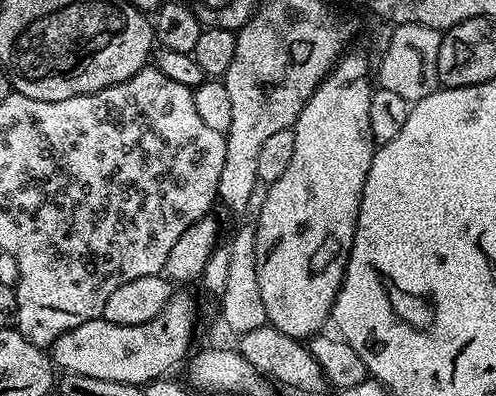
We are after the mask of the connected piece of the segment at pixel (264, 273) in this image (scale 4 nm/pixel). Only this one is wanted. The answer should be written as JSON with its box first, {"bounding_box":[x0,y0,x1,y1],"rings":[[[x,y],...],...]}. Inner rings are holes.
{"bounding_box":[253,52,375,339],"rings":[[[347,52],[339,57],[337,65],[331,69],[330,74],[316,87],[316,91],[308,99],[308,103],[304,103],[304,107],[300,111],[300,115],[293,123],[294,142],[292,143],[292,159],[288,163],[288,168],[284,170],[284,175],[280,175],[280,179],[269,182],[266,198],[262,201],[262,206],[258,209],[258,225],[253,226],[254,243],[256,253],[256,283],[260,285],[260,299],[264,301],[264,311],[266,319],[270,325],[284,333],[284,335],[292,336],[297,339],[310,339],[315,336],[323,327],[322,324],[329,322],[332,317],[332,306],[338,288],[342,282],[342,276],[346,270],[348,263],[348,255],[352,251],[352,243],[356,235],[356,227],[358,226],[358,208],[360,207],[360,199],[364,191],[364,179],[368,175],[368,167],[372,167],[372,159],[374,158],[375,144],[372,135],[372,123],[368,123],[368,103],[370,102],[370,94],[372,92],[372,61],[364,52],[353,53]]]}

